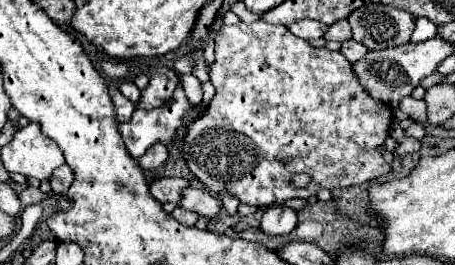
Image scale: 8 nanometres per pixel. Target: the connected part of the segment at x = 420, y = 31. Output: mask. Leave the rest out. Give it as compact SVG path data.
M419 17L417 19L417 27L415 27L415 31L413 31L413 35L411 35L409 41L411 43L421 43L421 41L427 41L427 39L431 39L435 35L437 35L437 25L431 23L425 17Z

